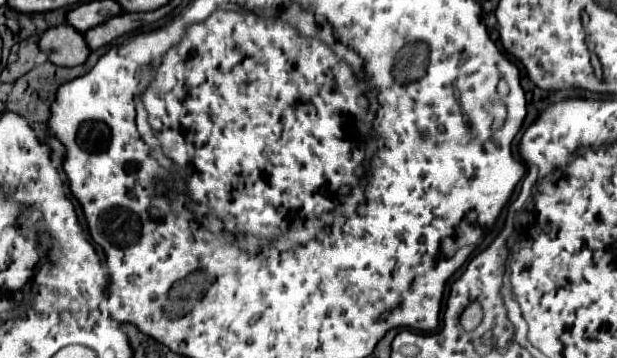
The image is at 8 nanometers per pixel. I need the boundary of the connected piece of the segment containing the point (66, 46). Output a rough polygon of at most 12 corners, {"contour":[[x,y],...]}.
{"contour":[[70,25],[48,29],[40,51],[60,67],[90,55],[84,35]]}

